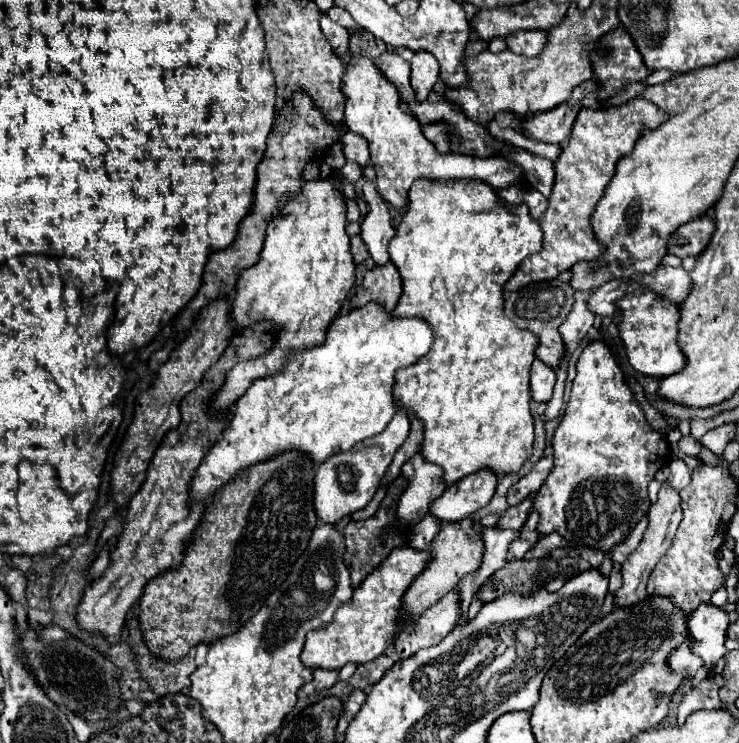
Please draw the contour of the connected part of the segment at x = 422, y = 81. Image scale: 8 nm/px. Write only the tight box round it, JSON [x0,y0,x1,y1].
[412,52,438,102]

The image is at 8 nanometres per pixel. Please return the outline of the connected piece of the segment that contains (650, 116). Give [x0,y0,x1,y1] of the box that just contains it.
[504,98,666,292]

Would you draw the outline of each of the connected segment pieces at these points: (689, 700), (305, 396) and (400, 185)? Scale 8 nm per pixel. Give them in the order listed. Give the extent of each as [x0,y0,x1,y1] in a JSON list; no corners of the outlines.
[[678,680,720,724],[190,304,434,502],[342,32,520,212]]

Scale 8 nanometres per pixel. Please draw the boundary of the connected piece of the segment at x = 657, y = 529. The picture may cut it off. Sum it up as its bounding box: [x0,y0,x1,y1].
[614,484,682,608]

